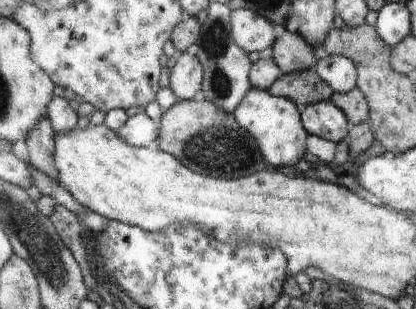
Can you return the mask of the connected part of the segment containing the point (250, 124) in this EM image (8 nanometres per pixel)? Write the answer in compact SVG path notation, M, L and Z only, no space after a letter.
M251 87L245 98L239 102L239 106L233 112L239 126L242 126L249 134L258 140L265 162L270 163L273 168L279 166L295 166L303 154L305 154L306 127L301 126L299 112L295 108L295 102L291 99L270 94L268 90Z

